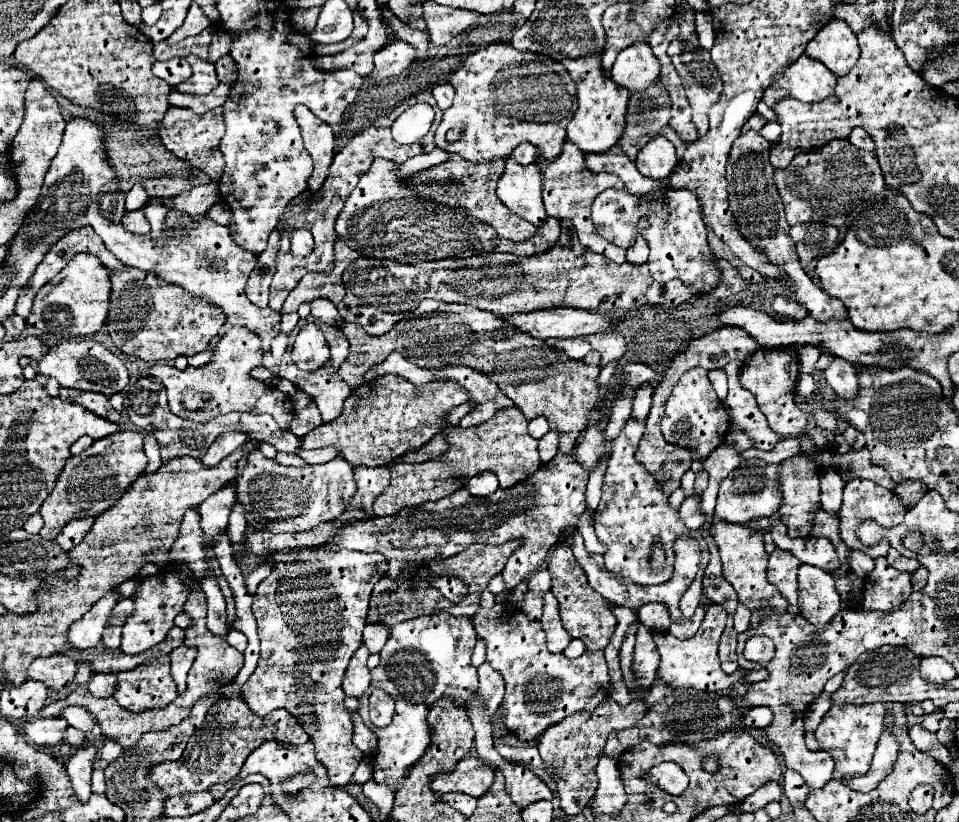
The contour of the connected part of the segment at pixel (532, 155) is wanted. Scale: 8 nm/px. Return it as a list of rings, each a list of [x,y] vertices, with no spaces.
[[[525,143],[525,145],[519,145],[519,147],[511,153],[511,157],[513,157],[517,163],[521,163],[521,165],[531,165],[531,163],[537,161],[537,149],[535,149],[533,145]]]

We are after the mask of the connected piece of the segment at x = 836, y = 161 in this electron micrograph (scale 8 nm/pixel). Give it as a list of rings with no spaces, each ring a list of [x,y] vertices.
[[[833,139],[815,153],[799,153],[789,169],[775,171],[775,181],[789,225],[821,221],[833,227],[843,227],[849,223],[849,213],[857,203],[881,195],[885,189],[875,153],[861,151],[847,139]]]

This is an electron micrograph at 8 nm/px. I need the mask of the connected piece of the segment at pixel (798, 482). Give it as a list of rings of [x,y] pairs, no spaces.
[[[795,455],[781,463],[781,487],[783,487],[783,505],[779,513],[783,515],[783,523],[787,525],[791,538],[807,537],[813,523],[815,513],[821,507],[821,487],[819,487],[819,473],[813,461],[807,455]]]

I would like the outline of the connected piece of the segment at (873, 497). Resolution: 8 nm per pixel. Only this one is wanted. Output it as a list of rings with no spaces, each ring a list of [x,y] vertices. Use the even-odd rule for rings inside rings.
[[[851,479],[851,481],[845,485],[843,505],[841,505],[841,511],[839,511],[839,515],[841,515],[841,517],[839,517],[839,519],[841,519],[841,539],[845,541],[845,545],[847,545],[849,549],[863,551],[863,553],[867,553],[867,555],[873,557],[873,559],[877,559],[877,557],[887,557],[889,541],[881,539],[881,541],[875,543],[875,545],[863,545],[863,543],[857,539],[855,531],[857,531],[857,527],[859,527],[863,521],[867,521],[867,519],[879,523],[879,525],[885,527],[885,529],[891,529],[891,527],[895,527],[895,525],[899,525],[899,523],[903,521],[905,513],[907,513],[905,507],[901,505],[899,497],[897,497],[893,491],[887,491],[887,489],[883,489],[881,485],[877,485],[877,483],[873,483],[873,481],[867,481],[867,479]]]

